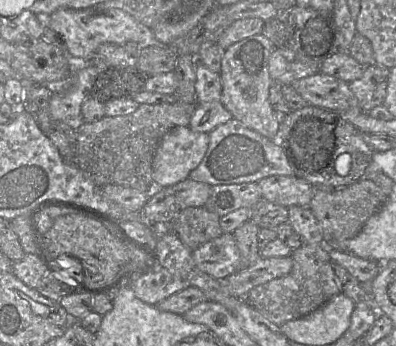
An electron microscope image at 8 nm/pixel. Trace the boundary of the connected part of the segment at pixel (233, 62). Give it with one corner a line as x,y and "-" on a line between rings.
262,34
245,38
225,49
220,70
223,106
244,126
272,140
277,137
282,117
272,109
269,102
270,88
274,83
269,73
269,57
274,48

